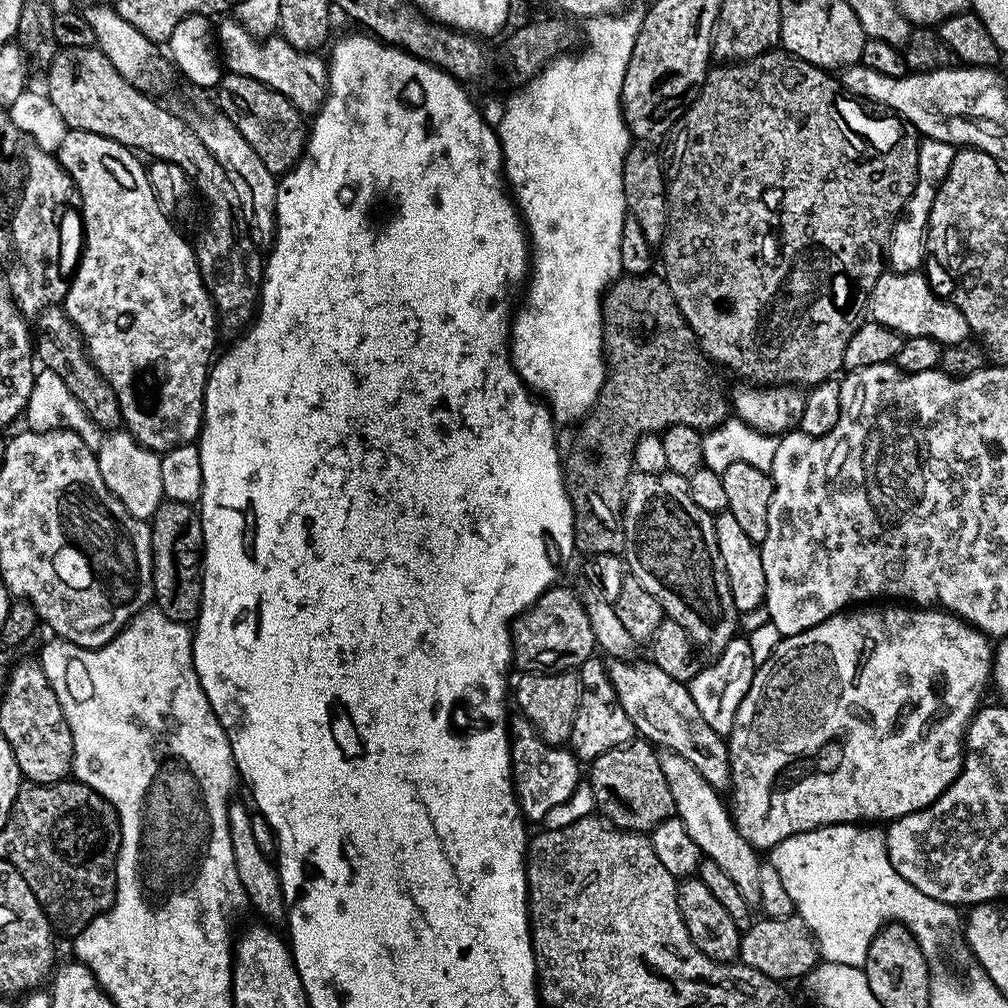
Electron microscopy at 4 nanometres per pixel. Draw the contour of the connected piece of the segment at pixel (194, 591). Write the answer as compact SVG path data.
M164 500L150 521L152 529L152 594L155 607L179 624L191 625L200 612L204 535L199 511L191 504Z

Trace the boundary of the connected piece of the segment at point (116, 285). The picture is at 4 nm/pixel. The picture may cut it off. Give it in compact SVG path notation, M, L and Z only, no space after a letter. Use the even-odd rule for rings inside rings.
M73 128L65 131L58 149L58 159L61 167L70 174L75 182L76 189L80 191L80 204L84 208L84 257L76 268L76 277L71 277L68 293L62 303L65 314L74 322L84 338L84 347L88 349L88 356L92 365L100 371L102 378L110 382L114 394L120 403L120 418L123 427L131 432L133 438L150 451L163 454L174 450L178 446L196 444L200 438L200 429L204 426L204 391L208 381L208 369L214 360L217 351L218 321L216 318L216 305L213 304L206 286L202 282L202 274L198 270L196 254L191 243L188 244L180 237L180 232L171 224L169 213L158 206L158 198L154 198L154 190L150 190L147 167L142 163L141 157L135 151L102 134L90 134L86 130Z

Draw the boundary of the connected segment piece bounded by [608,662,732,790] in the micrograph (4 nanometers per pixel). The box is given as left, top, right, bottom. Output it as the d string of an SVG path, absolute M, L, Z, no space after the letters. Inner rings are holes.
M632 662L609 663L608 673L618 694L618 702L622 702L637 733L657 749L686 758L686 762L690 762L690 766L694 766L694 770L698 770L712 788L727 789L732 778L727 739L715 733L702 718L701 711L688 693L687 683L670 678L670 674L658 670L654 663L628 663Z

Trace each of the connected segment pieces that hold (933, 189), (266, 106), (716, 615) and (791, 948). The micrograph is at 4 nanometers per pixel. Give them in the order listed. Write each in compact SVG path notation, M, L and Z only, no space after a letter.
M928 137L921 139L920 153L918 154L918 178L915 188L911 192L910 198L905 202L904 211L900 219L896 221L896 225L893 226L892 236L888 239L886 264L891 271L915 272L925 263L926 229L930 218L930 210L946 174L949 173L950 163L952 163L956 154L957 149L953 144Z
M228 72L221 75L214 89L219 111L254 146L254 154L262 158L262 166L279 178L290 171L300 160L304 145L308 143L309 125L305 113L300 112L285 96L278 94L270 86L242 74Z
M633 471L628 478L628 490L624 493L624 550L623 559L626 561L627 571L630 573L631 579L635 581L639 589L652 594L654 598L661 604L665 617L674 622L678 622L678 626L682 626L682 630L686 630L686 634L692 640L693 645L709 648L712 654L719 654L724 647L731 642L732 638L737 635L736 619L738 613L734 606L734 598L730 598L730 582L726 574L726 566L722 566L722 554L718 554L718 538L716 537L716 521L713 513L702 510L702 506L698 506L694 502L694 498L690 498L690 486L688 485L687 476L679 476L676 472L664 471L660 473L644 473Z
M795 914L777 920L760 918L749 928L743 929L738 960L739 963L766 974L772 980L799 981L818 963L816 939L806 926L806 922L802 922L802 918Z

